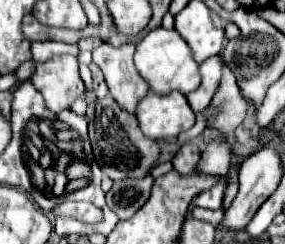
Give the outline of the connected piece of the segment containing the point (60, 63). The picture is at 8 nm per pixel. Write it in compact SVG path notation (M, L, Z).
M67 54L43 64L37 62L31 84L43 94L47 108L53 112L71 108L71 104L85 92L85 84L79 76L77 58Z

